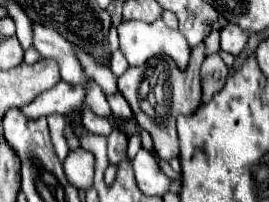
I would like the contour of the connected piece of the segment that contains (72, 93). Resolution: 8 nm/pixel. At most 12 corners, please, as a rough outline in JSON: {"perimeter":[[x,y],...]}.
{"perimeter":[[60,80],[20,106],[26,118],[82,108],[84,86]]}

